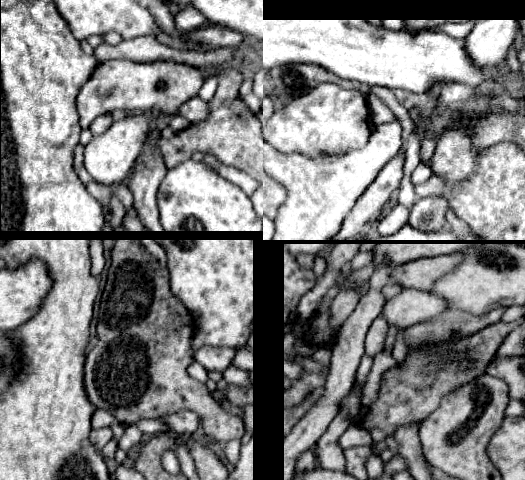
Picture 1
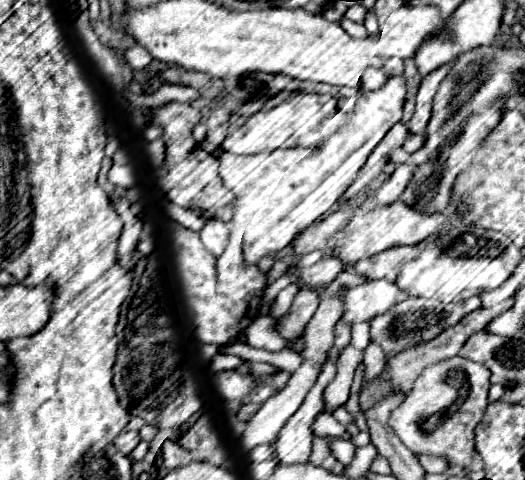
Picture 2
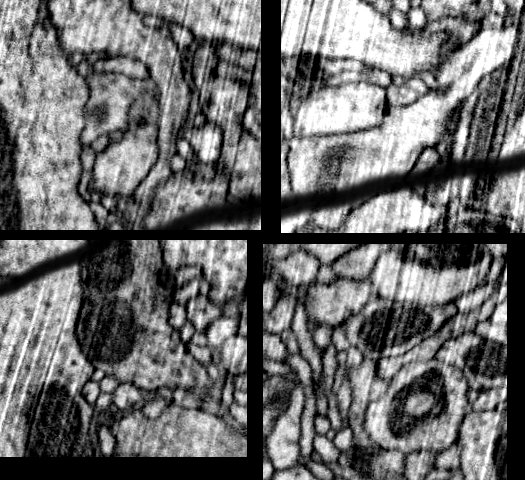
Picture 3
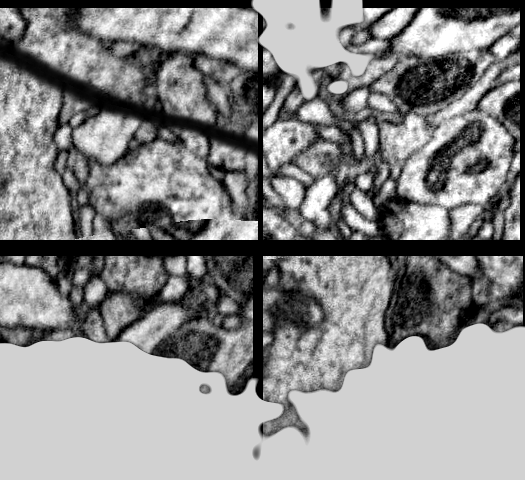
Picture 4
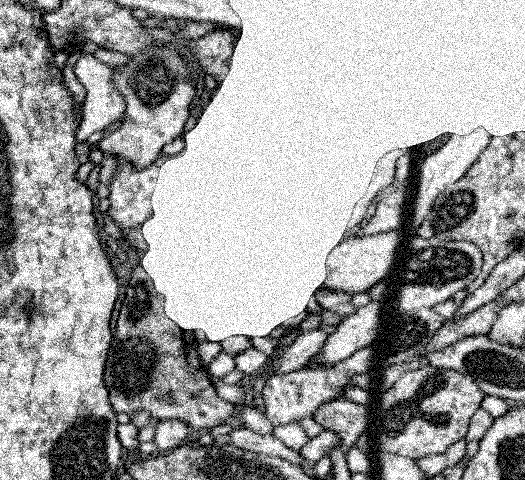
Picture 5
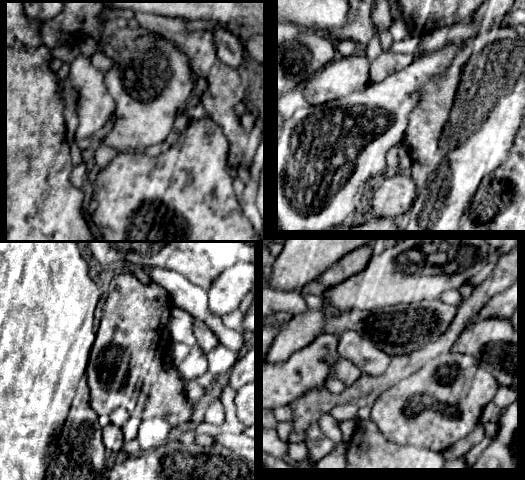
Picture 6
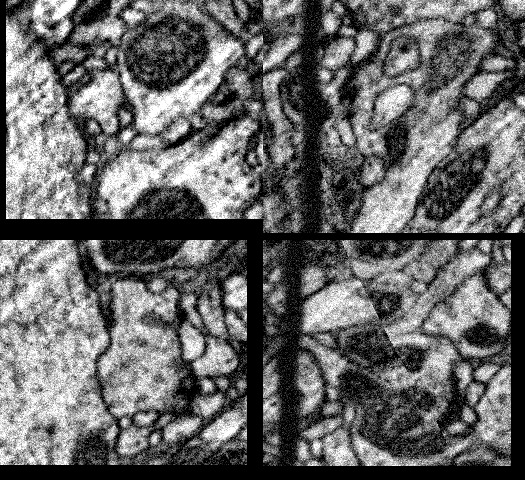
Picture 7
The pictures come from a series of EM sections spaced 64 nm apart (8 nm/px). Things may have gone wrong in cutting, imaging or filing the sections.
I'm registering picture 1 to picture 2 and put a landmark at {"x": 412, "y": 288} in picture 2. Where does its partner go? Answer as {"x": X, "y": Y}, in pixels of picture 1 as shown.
{"x": 437, "y": 301}

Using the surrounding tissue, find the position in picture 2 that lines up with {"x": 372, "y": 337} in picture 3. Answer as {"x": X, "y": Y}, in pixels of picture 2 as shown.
{"x": 391, "y": 337}

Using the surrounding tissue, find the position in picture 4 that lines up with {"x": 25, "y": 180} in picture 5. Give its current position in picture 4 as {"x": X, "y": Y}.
{"x": 0, "y": 170}

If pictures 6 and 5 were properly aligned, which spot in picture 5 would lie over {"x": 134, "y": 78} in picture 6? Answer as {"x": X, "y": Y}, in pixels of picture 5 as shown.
{"x": 139, "y": 77}

